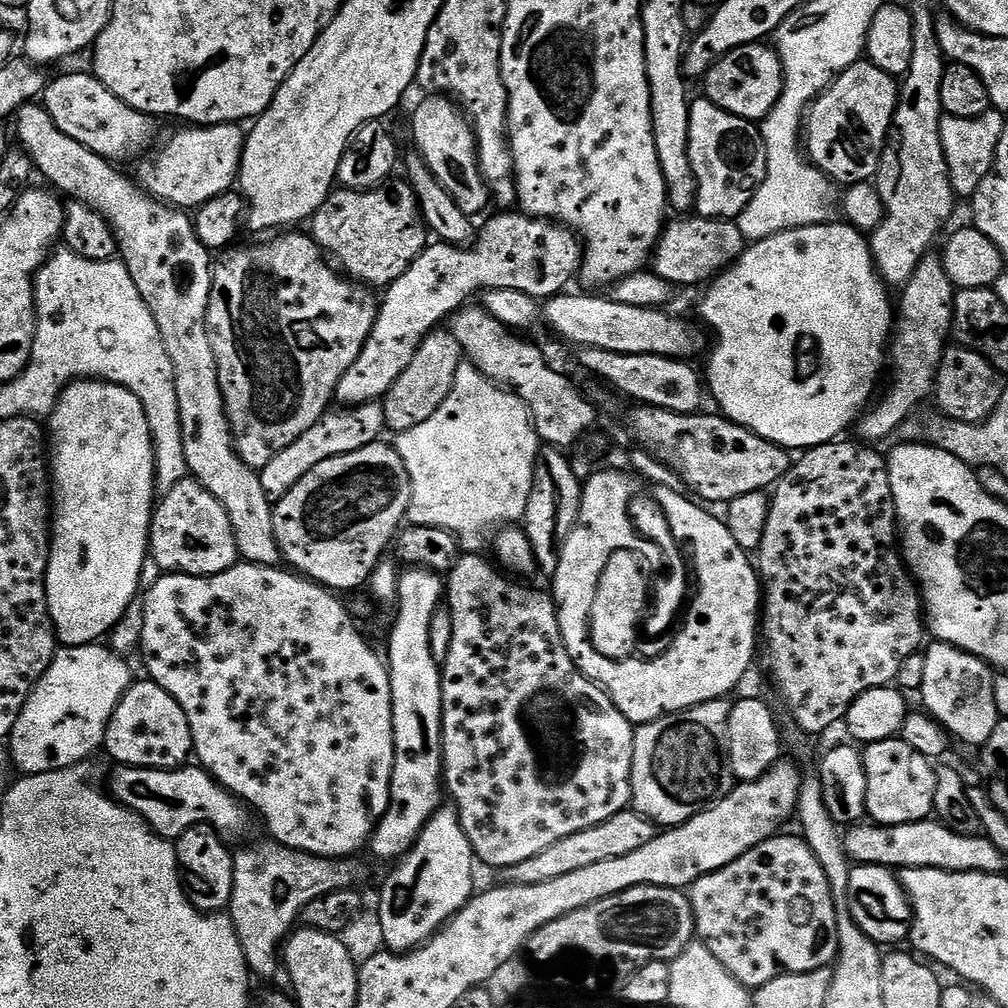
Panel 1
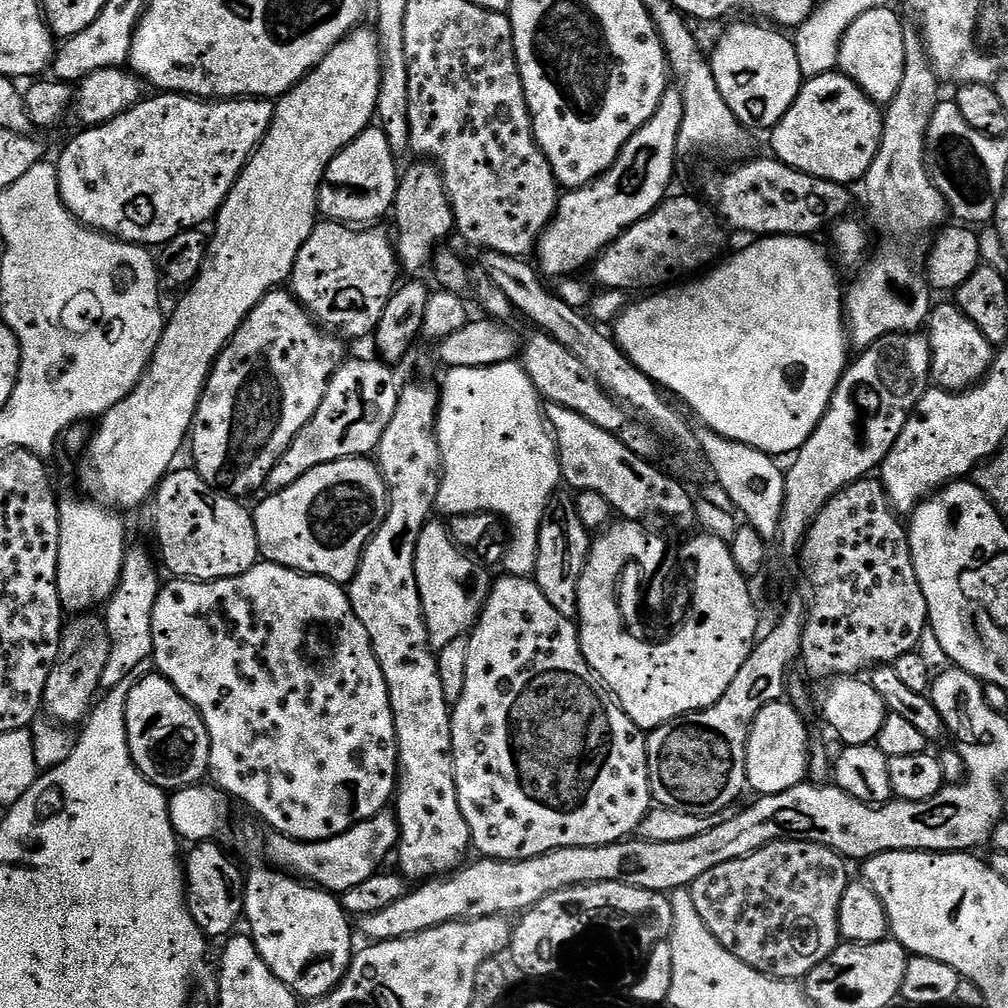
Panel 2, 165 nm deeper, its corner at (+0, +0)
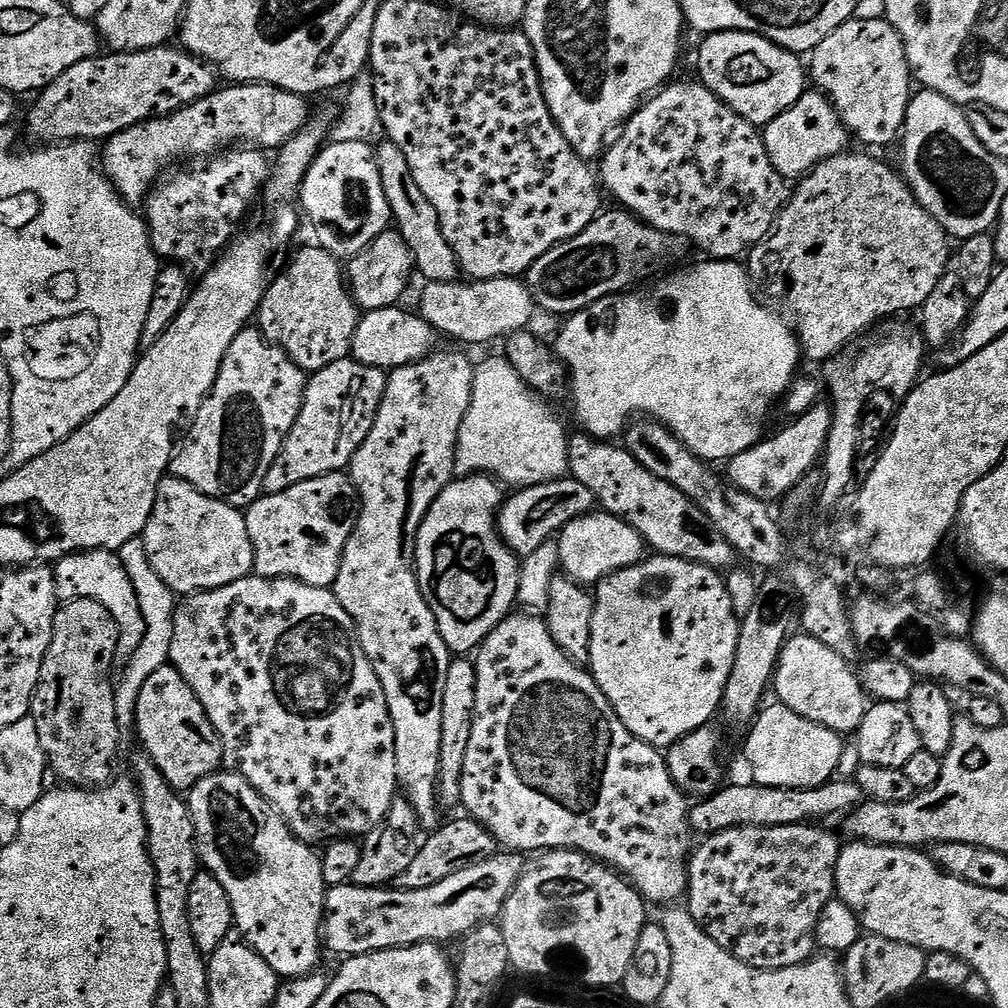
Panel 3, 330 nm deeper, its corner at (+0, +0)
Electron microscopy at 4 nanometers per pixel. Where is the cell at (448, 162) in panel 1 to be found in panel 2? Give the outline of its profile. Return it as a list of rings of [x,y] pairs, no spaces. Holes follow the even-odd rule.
[[[416,162],[408,173],[400,176],[400,186],[396,189],[396,232],[394,231],[394,247],[401,269],[408,272],[420,272],[431,265],[434,253],[443,236],[453,235],[454,221],[448,194],[444,190],[444,180],[440,169],[432,162]]]

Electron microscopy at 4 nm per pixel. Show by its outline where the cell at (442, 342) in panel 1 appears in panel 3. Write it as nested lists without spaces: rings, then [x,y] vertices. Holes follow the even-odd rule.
[[[512,278],[509,279],[507,281],[507,284],[505,284],[504,280],[486,280],[483,282],[465,282],[463,279],[458,279],[458,280],[451,280],[450,282],[428,282],[425,283],[423,286],[425,287],[424,289],[421,290],[420,292],[420,308],[418,307],[418,314],[423,318],[423,320],[425,320],[426,322],[430,322],[432,324],[432,327],[436,329],[437,333],[443,334],[444,332],[446,335],[448,336],[453,336],[454,339],[456,340],[473,340],[474,343],[476,344],[488,344],[491,342],[491,340],[496,340],[499,338],[499,336],[501,336],[501,338],[507,337],[509,335],[509,333],[514,333],[514,332],[523,332],[525,331],[525,329],[527,329],[529,327],[528,323],[531,322],[532,320],[532,315],[536,314],[538,312],[537,306],[536,306],[536,302],[535,300],[532,299],[532,291],[528,289],[527,283],[525,283],[525,281],[523,279],[520,278]],[[508,284],[508,304],[506,301],[504,301],[504,286],[506,286]]]

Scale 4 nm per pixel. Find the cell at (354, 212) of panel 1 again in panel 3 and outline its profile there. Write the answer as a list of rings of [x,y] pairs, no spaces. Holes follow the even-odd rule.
[[[311,247],[302,249],[288,269],[269,283],[258,313],[258,327],[268,343],[281,348],[306,374],[349,359],[354,330],[362,315],[346,287],[341,261],[322,247]]]

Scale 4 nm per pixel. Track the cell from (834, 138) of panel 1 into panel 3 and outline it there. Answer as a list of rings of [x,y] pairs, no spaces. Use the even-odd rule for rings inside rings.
[[[819,90],[805,91],[802,98],[798,98],[798,102],[794,102],[794,106],[790,106],[790,110],[786,110],[782,114],[778,114],[778,118],[774,118],[763,129],[764,145],[770,154],[770,162],[774,162],[774,166],[780,171],[781,176],[785,178],[803,177],[805,174],[817,168],[823,160],[829,160],[838,155],[839,152],[845,151],[849,147],[850,133],[847,125],[844,124],[840,111],[837,110],[831,100]]]

